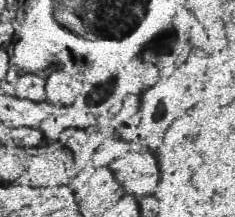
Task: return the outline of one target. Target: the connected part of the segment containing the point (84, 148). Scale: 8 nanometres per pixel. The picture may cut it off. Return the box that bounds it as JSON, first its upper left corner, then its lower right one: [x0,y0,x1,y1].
[60,128,98,168]

